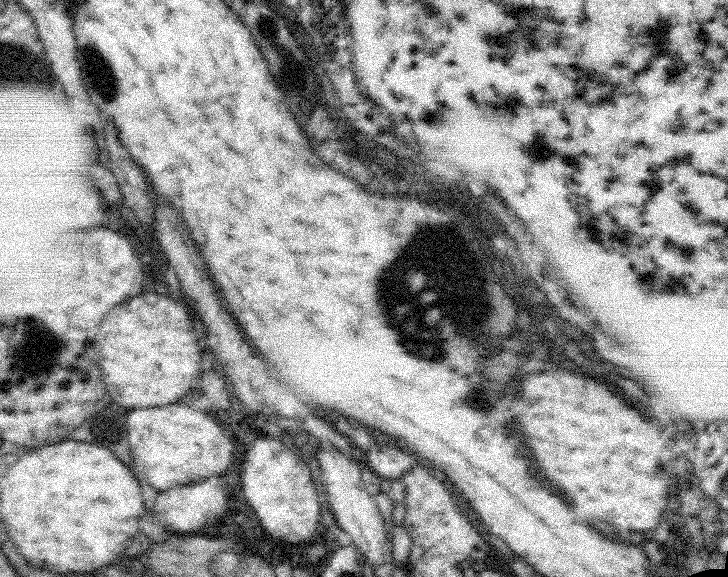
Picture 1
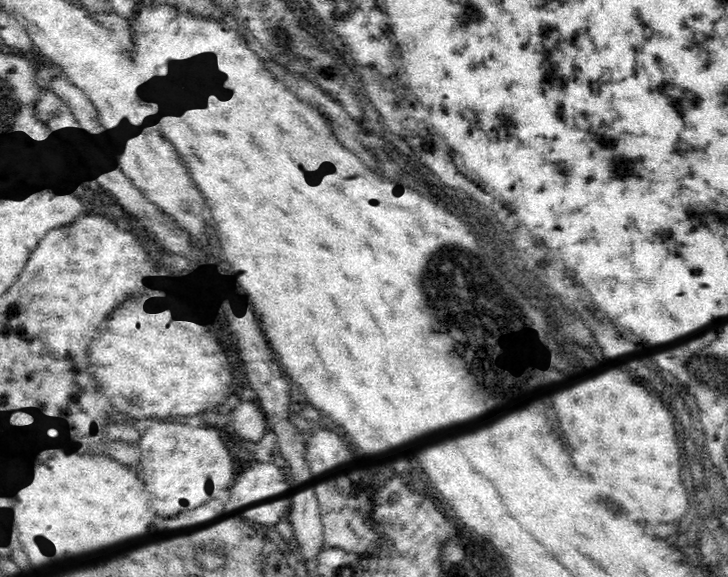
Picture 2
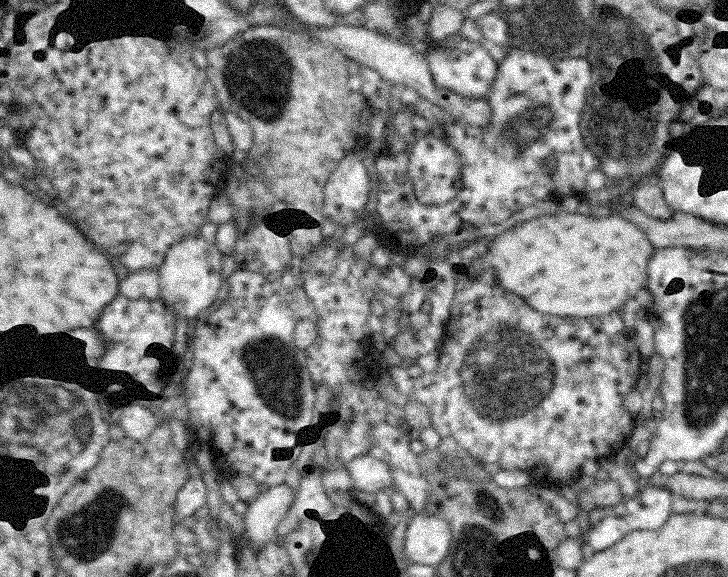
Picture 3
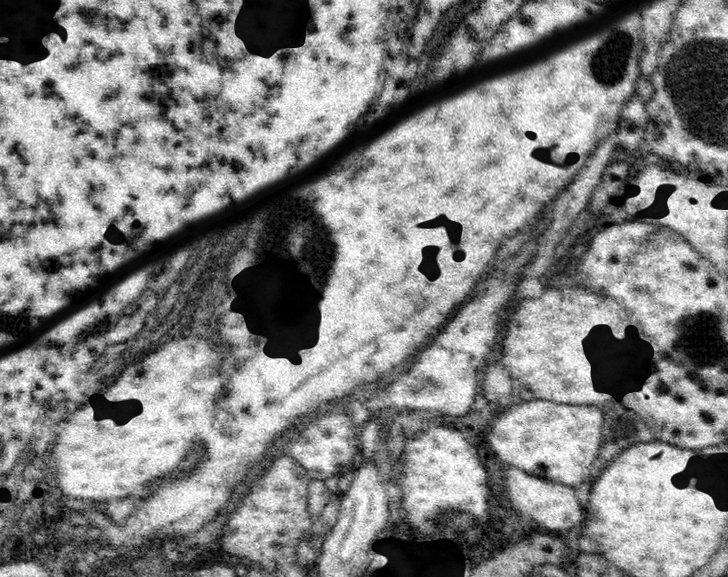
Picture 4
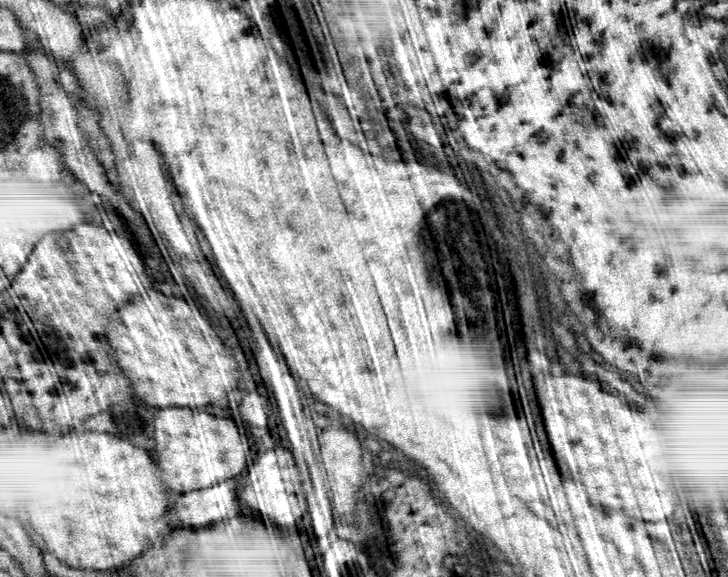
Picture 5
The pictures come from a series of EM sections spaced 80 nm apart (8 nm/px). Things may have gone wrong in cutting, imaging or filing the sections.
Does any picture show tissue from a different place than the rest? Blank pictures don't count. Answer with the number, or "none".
3

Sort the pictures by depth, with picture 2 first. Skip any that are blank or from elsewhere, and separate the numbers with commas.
2, 5, 1, 4

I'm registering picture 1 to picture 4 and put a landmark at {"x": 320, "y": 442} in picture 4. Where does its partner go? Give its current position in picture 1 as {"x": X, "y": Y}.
{"x": 393, "y": 453}

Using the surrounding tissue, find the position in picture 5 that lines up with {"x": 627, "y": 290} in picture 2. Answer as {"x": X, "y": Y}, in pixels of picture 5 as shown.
{"x": 626, "y": 285}

